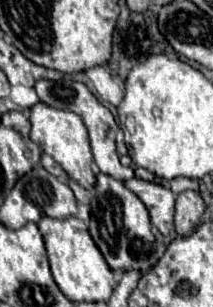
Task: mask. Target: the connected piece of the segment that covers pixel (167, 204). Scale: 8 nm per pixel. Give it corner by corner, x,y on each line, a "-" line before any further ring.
136,177
126,181
126,187
142,199
146,209
150,211
152,225
156,225
162,235
170,235
174,231
174,203
176,203
174,193
162,185
142,181

